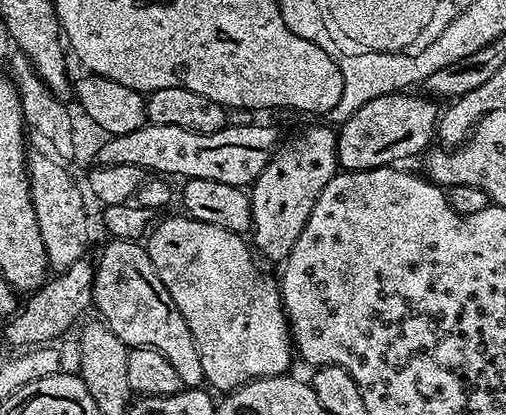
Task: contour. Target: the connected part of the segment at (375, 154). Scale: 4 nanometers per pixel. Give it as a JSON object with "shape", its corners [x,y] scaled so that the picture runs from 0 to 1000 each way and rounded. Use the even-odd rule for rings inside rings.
{"shape":[[[828,222],[763,227],[745,231],[745,241],[729,241],[721,260],[706,260],[706,270],[698,270],[698,280],[668,306],[672,402],[680,412],[735,410],[802,393],[796,388],[818,371],[834,373],[862,330],[860,255],[854,239]]]}

